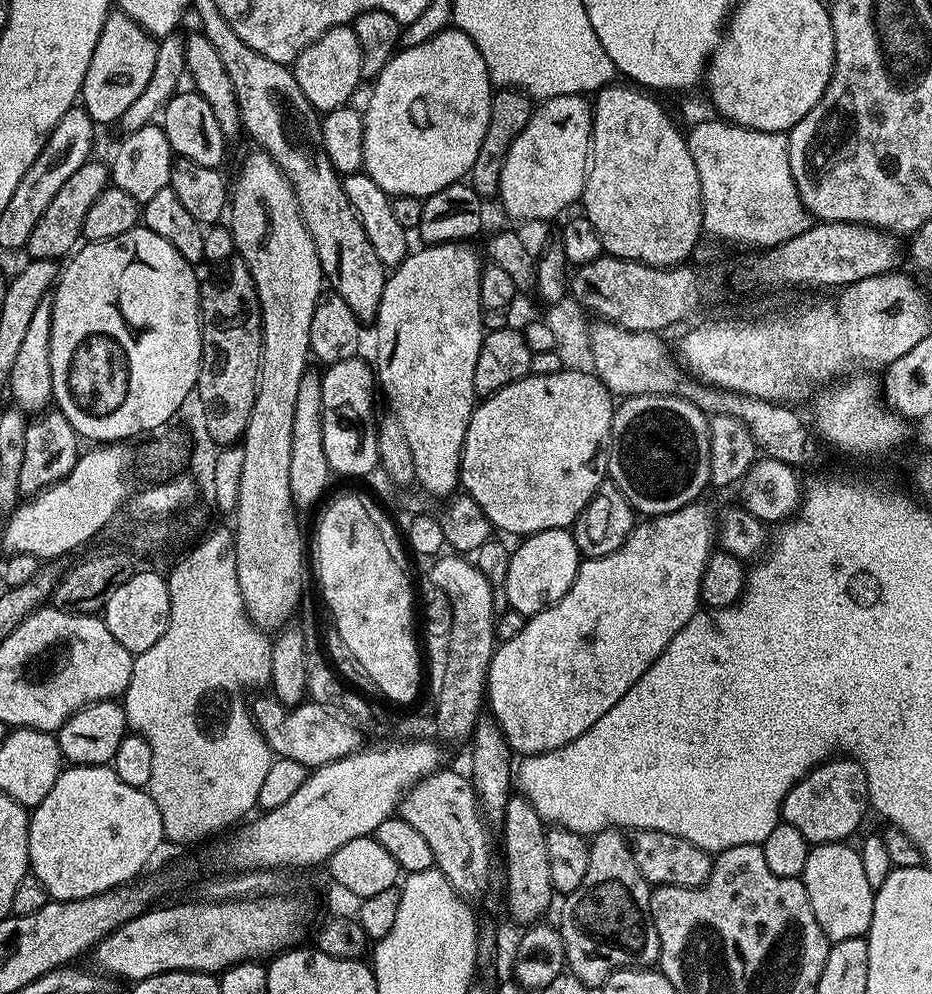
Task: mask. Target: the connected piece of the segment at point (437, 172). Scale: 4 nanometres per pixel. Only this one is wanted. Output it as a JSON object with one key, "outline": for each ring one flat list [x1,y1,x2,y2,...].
{"outline":[[449,26,422,46,400,48,388,59,384,69,374,77,376,85,368,96,368,109,363,109,364,151,363,173,371,178,389,196,418,196,427,198,446,190,446,186,461,183,471,173,474,158,486,126,490,126,490,110,494,85,478,54,478,46,465,32]]}

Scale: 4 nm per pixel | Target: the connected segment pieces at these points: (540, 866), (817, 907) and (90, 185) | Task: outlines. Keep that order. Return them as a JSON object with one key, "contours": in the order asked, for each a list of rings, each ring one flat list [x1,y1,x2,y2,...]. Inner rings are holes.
{"contours":[[[519,794,508,799,502,825,504,831,504,876,508,912,520,926,532,926,552,904,554,889,550,882,550,858,546,854,548,832,546,821,532,809,528,800]],[[837,842,834,844,818,844,815,845,809,851,808,857,806,858,806,866,804,867,804,875,802,877,804,882,804,889,806,894,810,898,810,906,814,910,814,918,818,918,818,926,822,926,822,930,826,934,826,938,829,942,835,942,838,940,845,940,846,938,858,938,859,936,867,937,868,927,872,921,872,915,874,914,874,898,876,893,874,889,870,886,868,879,865,877,865,867,862,866,862,858,860,857,860,852,854,847,851,848,851,843,848,842]],[[89,162,74,170,66,182,62,182,62,190,50,198,50,206,42,210,42,218,30,230,30,238,26,245,27,255,34,260,53,260,60,256,67,257,81,243,82,222,86,216,86,210,90,208,94,198,102,194,102,190,109,187,110,168,107,163,95,164]]]}

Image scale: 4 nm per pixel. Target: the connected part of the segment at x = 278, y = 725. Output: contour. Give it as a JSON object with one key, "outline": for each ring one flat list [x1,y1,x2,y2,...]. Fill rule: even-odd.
{"outline":[[269,700,261,706,260,712,264,739,272,747,273,753,277,757,298,762,306,769,320,768,324,764,341,760,361,747,360,736,355,732,357,729,323,704,305,702,289,710,275,700]]}

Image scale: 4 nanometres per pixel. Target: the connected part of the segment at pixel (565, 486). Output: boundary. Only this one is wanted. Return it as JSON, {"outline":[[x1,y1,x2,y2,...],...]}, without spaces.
{"outline":[[565,370,541,376,529,374,523,376,521,380,510,382,506,386,502,386,502,390,498,390,494,395,483,397,472,410,470,426,466,430,466,438,464,439,464,449,460,455,459,487,470,498,474,498,474,502,478,502,478,506,482,506,482,510,495,529,500,531,501,528,504,532,513,532,516,538,531,536,532,533,542,530,571,529,575,525,576,519,584,513,584,507,595,498,597,490,600,489,601,484,605,483,608,475,607,451,613,411,614,397,612,393,609,392,608,387,604,385,599,376,590,372]]}

